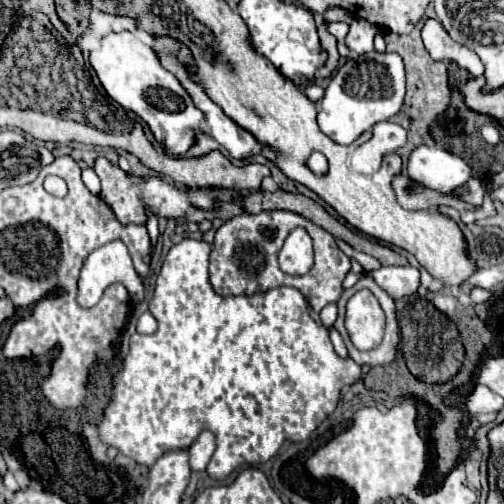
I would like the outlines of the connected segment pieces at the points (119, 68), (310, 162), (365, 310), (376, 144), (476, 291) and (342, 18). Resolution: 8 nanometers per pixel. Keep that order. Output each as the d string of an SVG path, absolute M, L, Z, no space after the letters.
M133 32L109 34L99 48L91 50L89 60L107 94L123 108L139 114L167 154L183 156L195 144L197 134L203 132L203 112L193 104L177 76L161 66L159 56L147 42Z
M313 152L313 154L307 158L307 166L309 166L317 176L327 174L327 170L329 170L327 158L325 158L321 152Z
M359 290L347 302L345 326L351 342L359 350L371 350L381 344L385 330L385 312L369 290Z
M379 122L373 126L373 136L351 154L351 168L361 174L373 174L379 170L381 160L401 148L407 140L403 126L395 122Z
M471 288L469 298L471 298L473 304L483 304L483 302L493 298L493 292L491 290L483 290L483 288Z
M330 7L323 15L325 20L330 22L344 22L348 25L353 21L353 16L350 12L343 10L340 7Z

